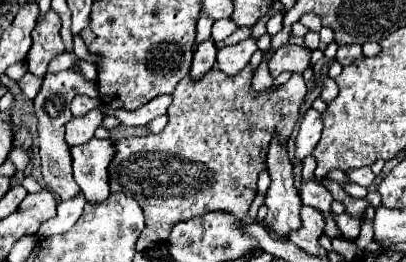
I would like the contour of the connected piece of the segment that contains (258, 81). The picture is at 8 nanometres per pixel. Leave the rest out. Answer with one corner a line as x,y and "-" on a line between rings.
265,57
263,61
261,61
261,65
257,67
257,71
255,71
255,77
253,77
253,89
255,91
263,91
263,89
269,89
271,85
281,85
286,83
292,73
285,72
281,73
278,77
271,77
271,73
269,73
268,67
268,59

